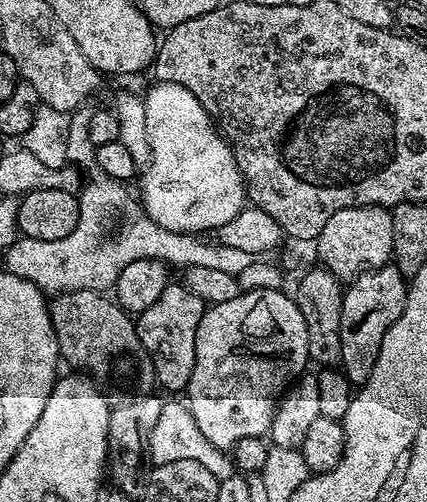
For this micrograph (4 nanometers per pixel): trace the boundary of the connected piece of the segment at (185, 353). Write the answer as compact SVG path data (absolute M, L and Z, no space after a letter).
M168 284L165 292L145 312L134 319L135 330L139 334L145 352L151 358L155 369L155 381L167 390L186 391L193 376L195 345L197 344L197 324L201 324L205 304L182 284Z

